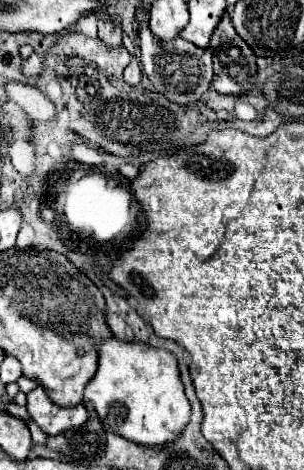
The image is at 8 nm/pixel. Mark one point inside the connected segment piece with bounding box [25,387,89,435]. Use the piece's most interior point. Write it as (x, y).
(53, 419)

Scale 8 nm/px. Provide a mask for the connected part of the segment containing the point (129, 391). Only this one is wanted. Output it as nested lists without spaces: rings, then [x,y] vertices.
[[[103,341],[99,347],[99,369],[95,379],[91,379],[85,387],[85,399],[95,407],[107,433],[151,449],[173,447],[175,439],[183,435],[191,415],[191,405],[185,397],[177,359],[165,349],[145,347],[137,341]]]

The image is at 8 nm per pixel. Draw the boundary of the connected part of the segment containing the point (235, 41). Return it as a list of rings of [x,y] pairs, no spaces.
[[[225,11],[221,15],[219,25],[213,31],[211,37],[211,45],[213,49],[213,67],[215,67],[215,77],[213,77],[213,87],[219,93],[229,93],[229,95],[239,95],[239,93],[247,93],[255,87],[257,81],[257,65],[255,65],[255,53],[251,51],[251,47],[239,37],[239,33],[235,31],[233,23],[231,23],[231,15]]]

